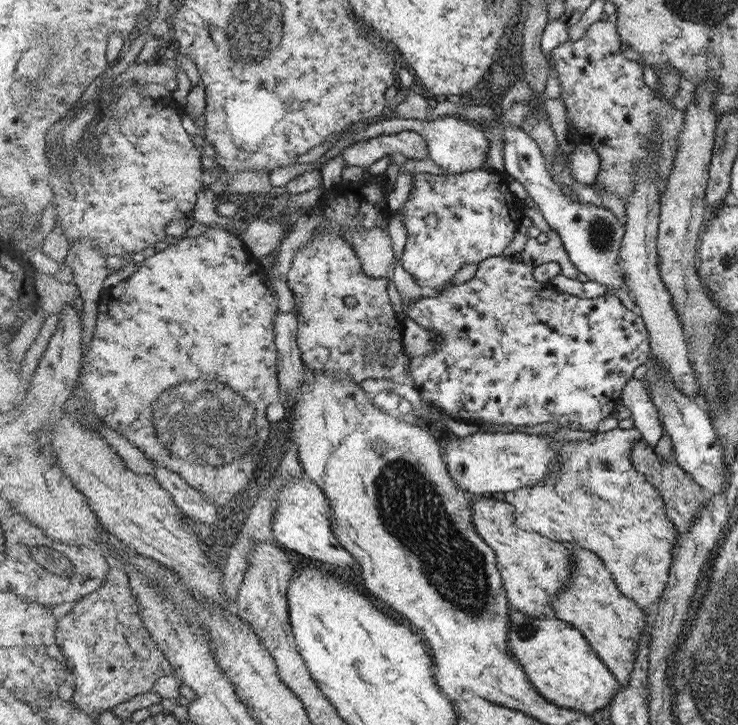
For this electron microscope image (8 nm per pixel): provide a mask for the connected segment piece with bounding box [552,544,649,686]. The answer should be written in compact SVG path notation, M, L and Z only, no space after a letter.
M567 544L567 547L573 552L573 570L566 587L552 602L553 616L580 629L603 663L615 673L616 680L627 686L649 615L619 589L602 557L581 546Z

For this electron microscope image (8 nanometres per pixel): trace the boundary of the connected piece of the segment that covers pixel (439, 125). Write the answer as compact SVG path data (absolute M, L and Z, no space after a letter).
M456 116L441 117L434 121L397 119L381 119L377 127L380 135L396 134L402 131L414 131L426 139L427 152L440 168L450 173L463 173L466 171L483 169L487 159L489 142L487 141L483 127L473 122L468 122Z

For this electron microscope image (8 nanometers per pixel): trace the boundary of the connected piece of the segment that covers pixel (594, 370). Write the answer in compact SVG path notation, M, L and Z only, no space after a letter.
M500 255L479 262L474 277L458 285L450 284L443 292L419 298L413 302L408 310L407 317L420 324L422 328L436 334L434 349L428 355L416 357L411 360L411 377L414 386L426 404L434 405L446 415L459 420L476 421L480 424L494 423L498 426L514 424L514 426L536 426L544 422L554 422L559 426L574 430L589 430L596 432L600 420L608 418L610 412L620 402L622 388L633 379L636 368L647 363L651 355L650 333L647 331L646 322L637 311L630 311L621 303L620 299L612 293L606 293L596 298L578 298L573 294L558 292L550 288L548 282L538 282L533 277L533 266L524 266L523 262L510 262L509 258L500 258Z

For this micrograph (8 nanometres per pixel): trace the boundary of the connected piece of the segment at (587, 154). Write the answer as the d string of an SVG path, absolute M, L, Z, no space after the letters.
M579 143L569 154L569 171L576 182L594 183L600 170L600 163L600 155L589 144Z

